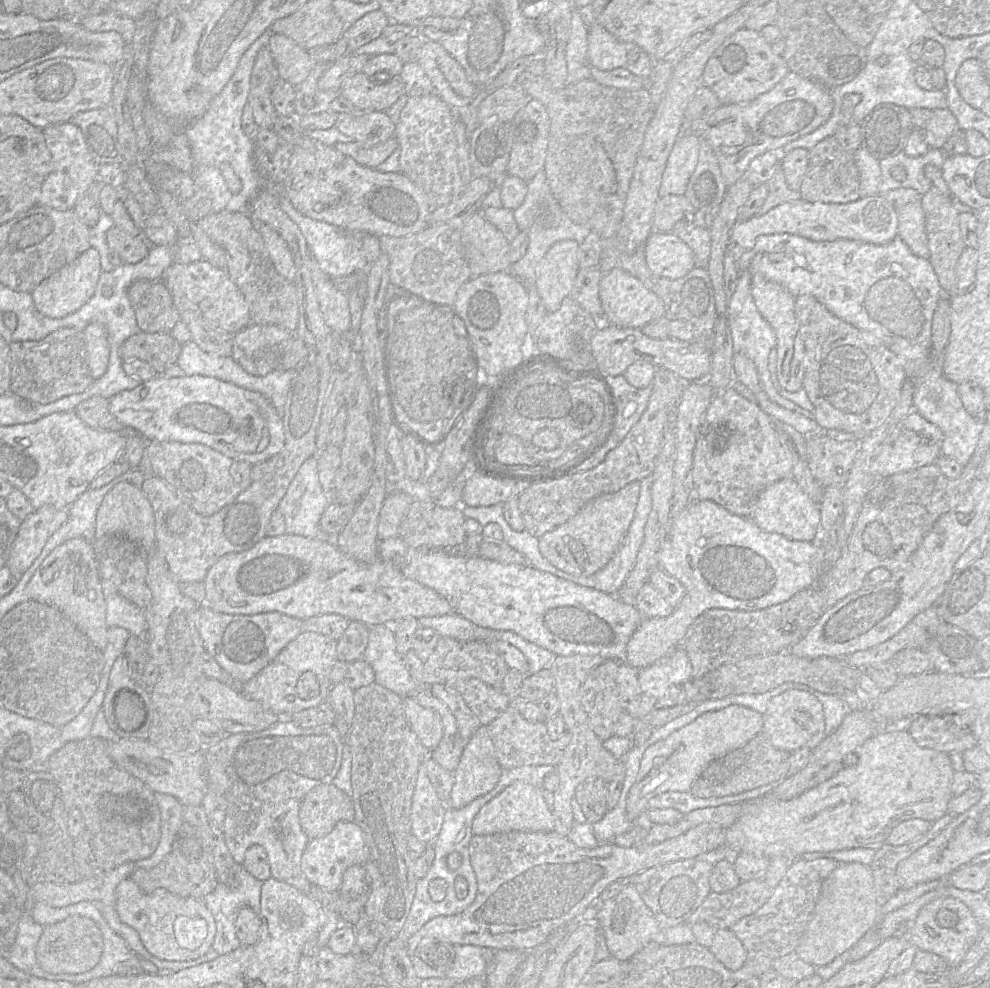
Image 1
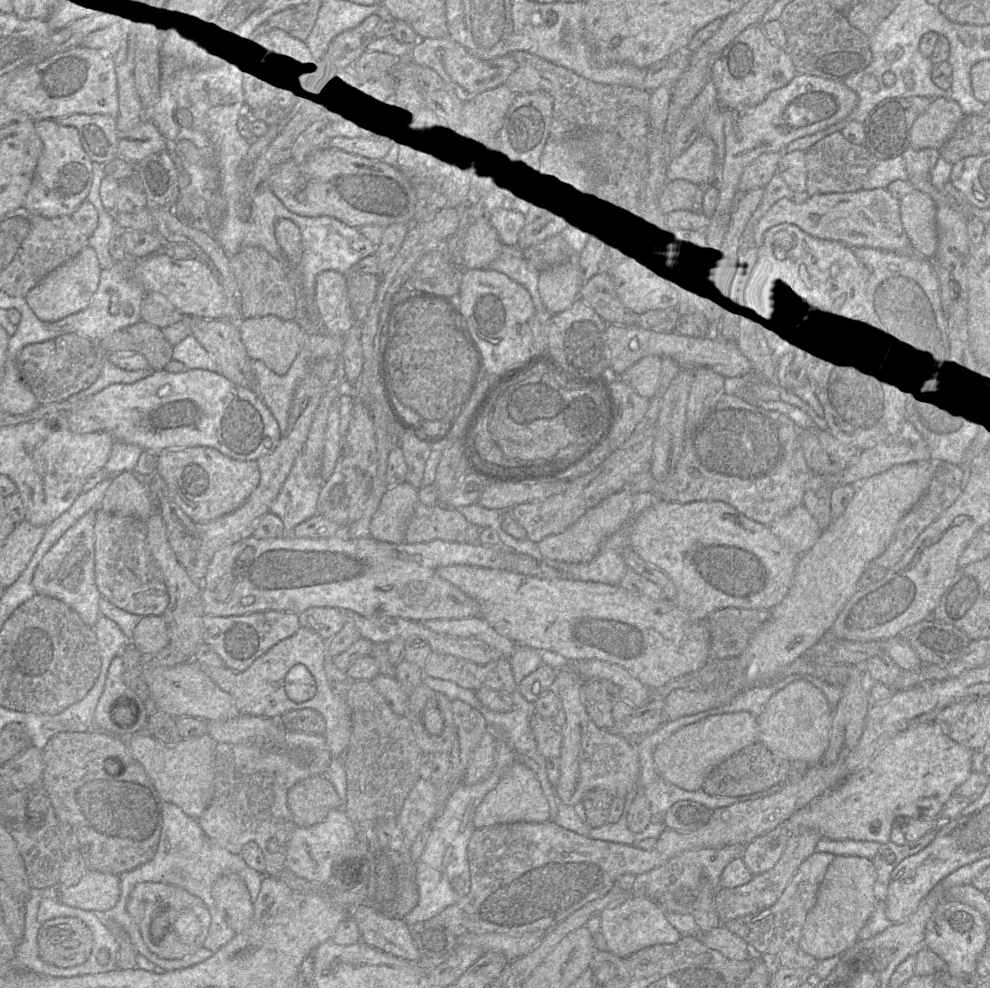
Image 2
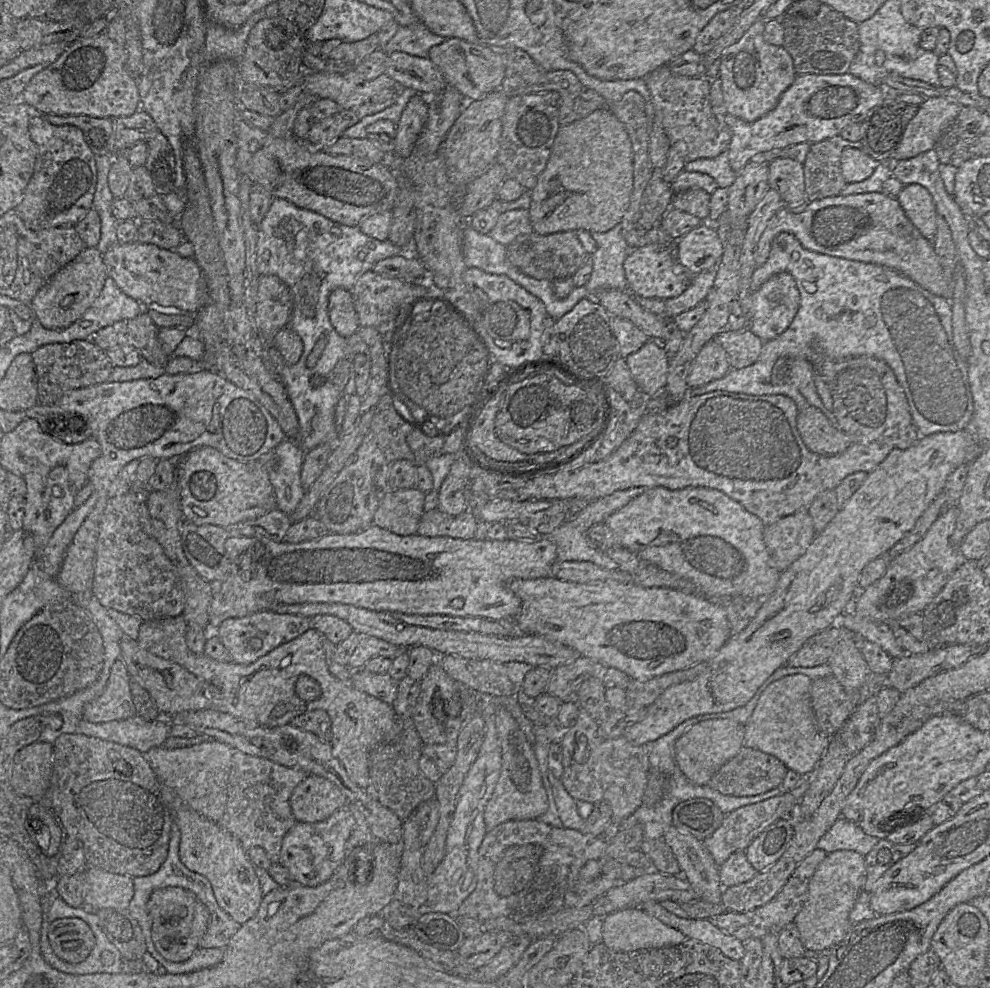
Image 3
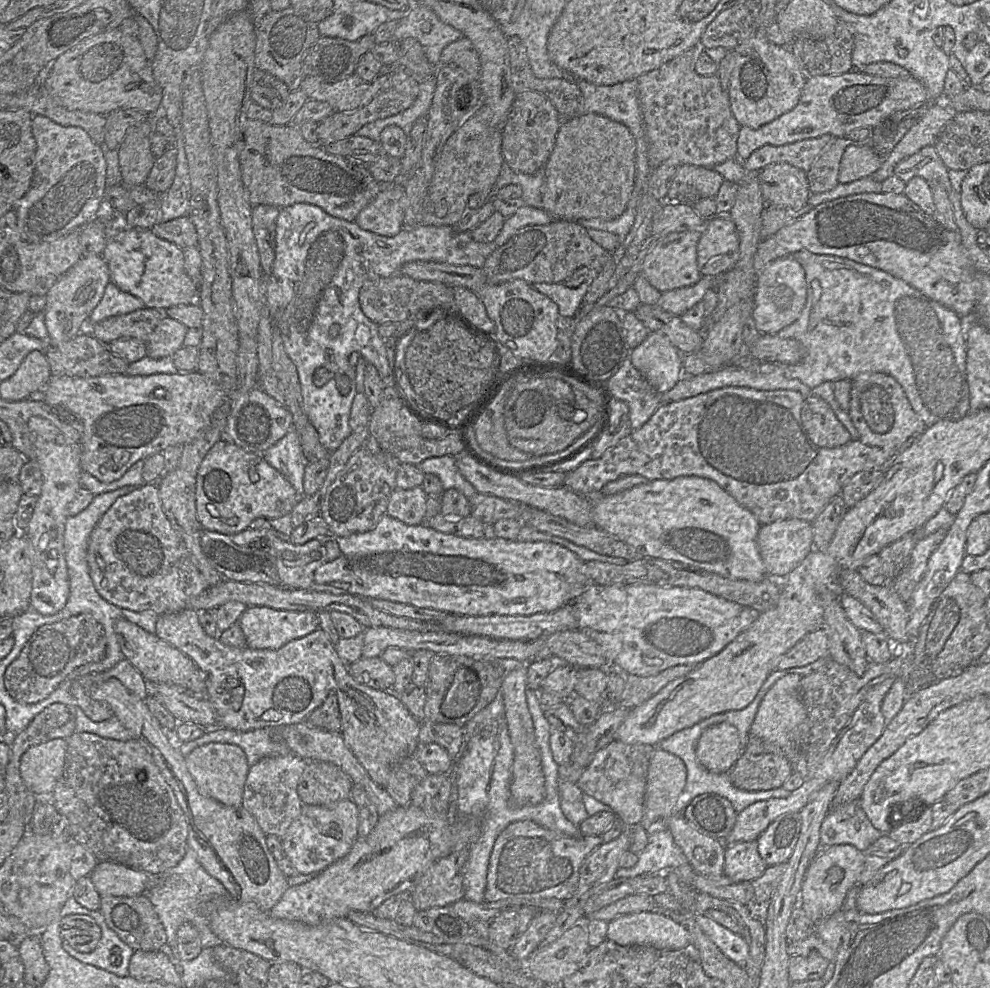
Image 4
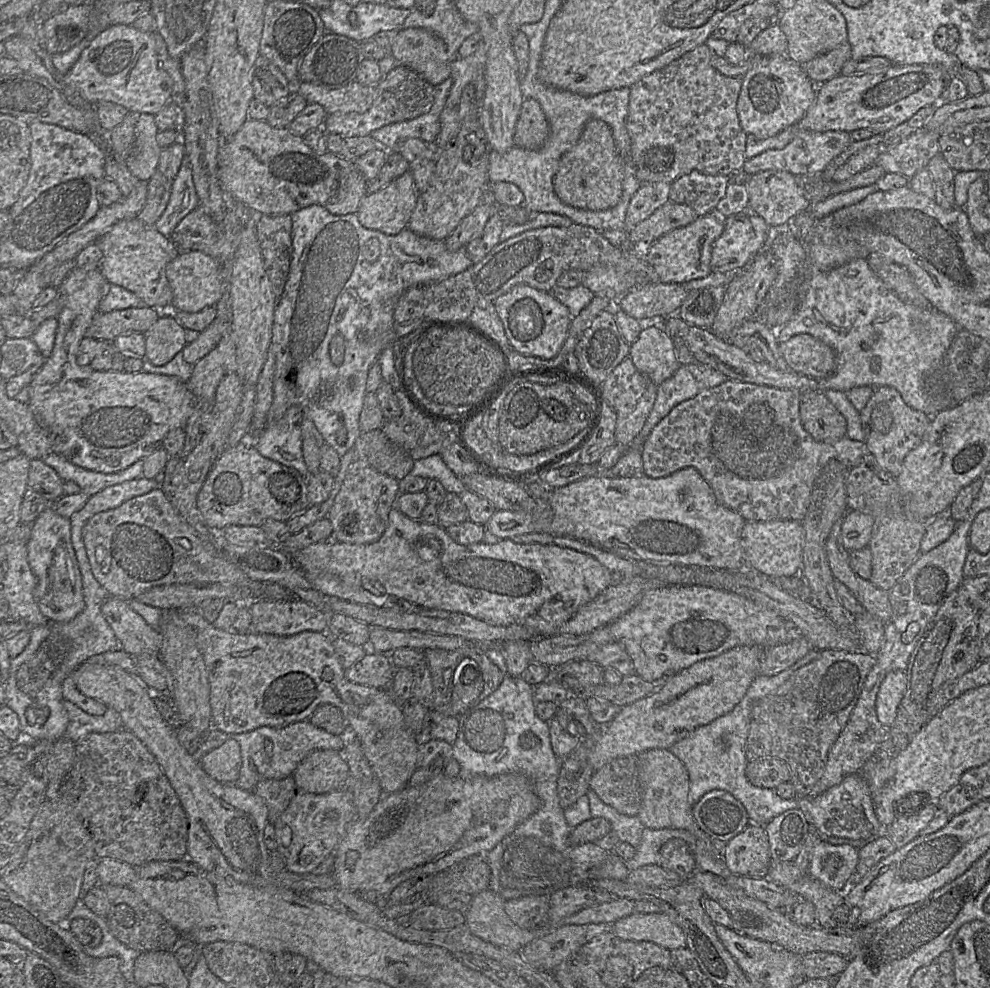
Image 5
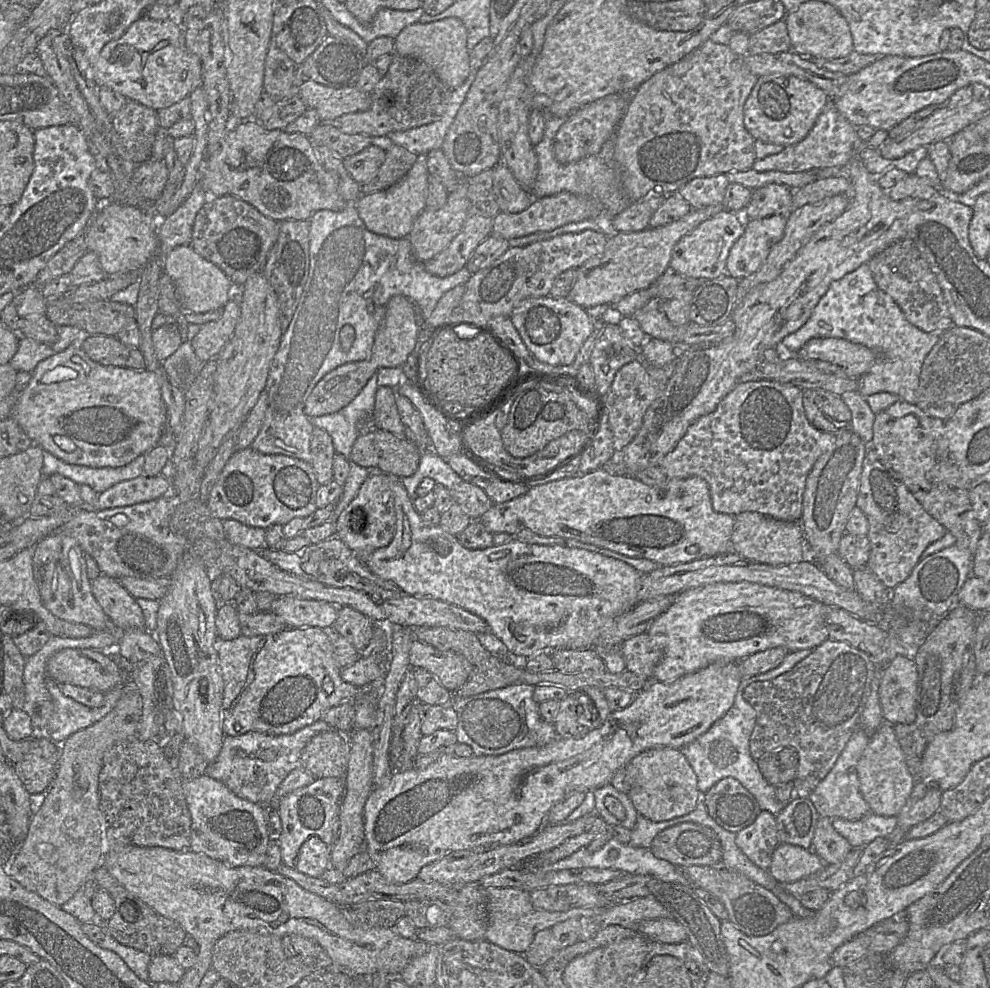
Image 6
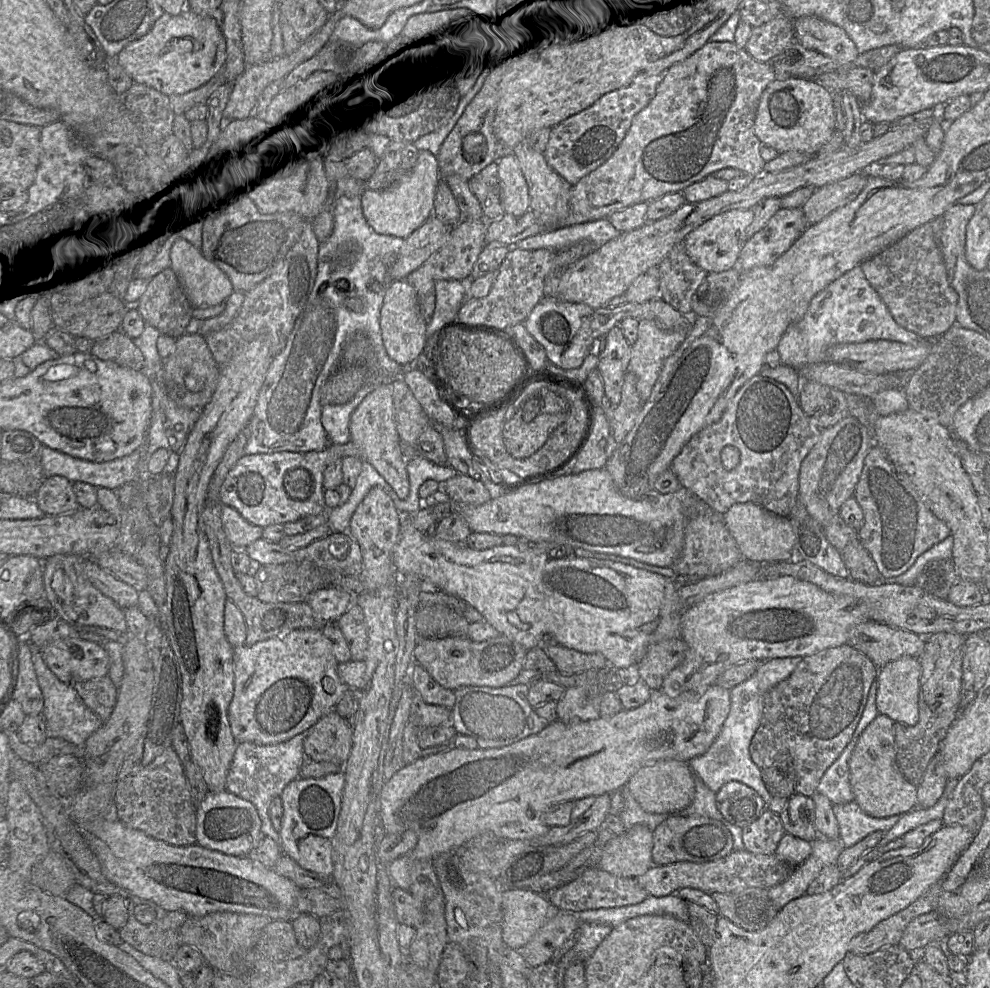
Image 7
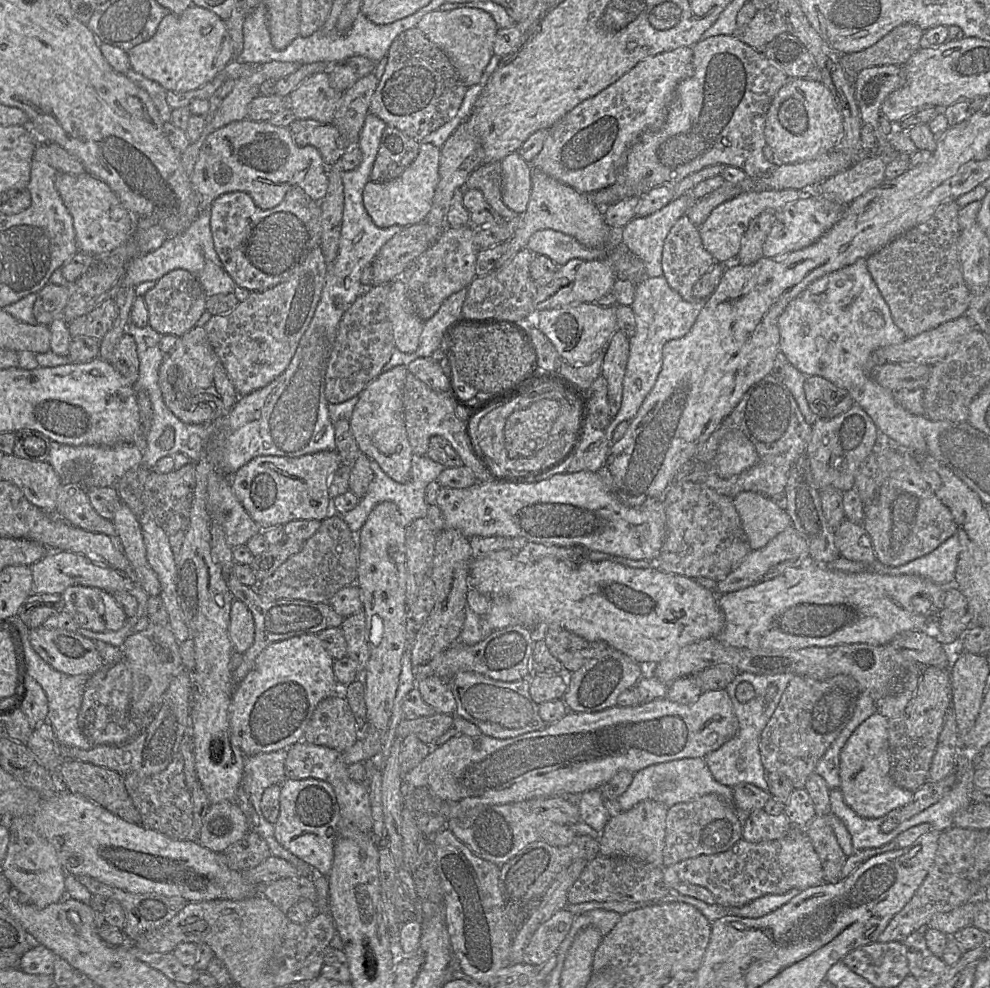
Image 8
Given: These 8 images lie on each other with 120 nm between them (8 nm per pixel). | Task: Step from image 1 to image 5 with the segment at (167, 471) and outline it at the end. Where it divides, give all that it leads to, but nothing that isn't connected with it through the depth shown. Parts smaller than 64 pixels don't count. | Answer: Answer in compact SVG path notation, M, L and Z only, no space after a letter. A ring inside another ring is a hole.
M247 441L222 451L197 496L200 516L214 532L229 525L261 526L266 519L286 522L309 506L307 477L294 468L263 457Z

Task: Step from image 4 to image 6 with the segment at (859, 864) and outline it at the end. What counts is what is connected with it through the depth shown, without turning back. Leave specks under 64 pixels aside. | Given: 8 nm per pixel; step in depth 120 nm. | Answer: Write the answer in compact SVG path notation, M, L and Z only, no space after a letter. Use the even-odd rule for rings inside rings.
M819 816L812 841L812 851L824 864L841 862L852 849L847 839L834 829L832 820Z

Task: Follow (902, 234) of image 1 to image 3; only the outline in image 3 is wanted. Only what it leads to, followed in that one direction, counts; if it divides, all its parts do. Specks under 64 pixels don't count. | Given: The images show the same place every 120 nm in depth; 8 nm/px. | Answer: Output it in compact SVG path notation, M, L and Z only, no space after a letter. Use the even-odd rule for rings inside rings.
M909 184L903 187L896 199L913 225L933 242L938 213L930 192L920 184Z

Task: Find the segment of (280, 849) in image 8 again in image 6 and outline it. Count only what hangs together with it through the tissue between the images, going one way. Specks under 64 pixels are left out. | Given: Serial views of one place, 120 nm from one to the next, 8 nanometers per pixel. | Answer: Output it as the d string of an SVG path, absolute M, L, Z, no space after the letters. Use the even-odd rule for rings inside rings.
M323 720L285 735L249 731L239 736L225 735L218 757L206 765L205 774L223 783L238 797L271 808L279 785L294 769L301 767L301 753L312 737L335 730Z

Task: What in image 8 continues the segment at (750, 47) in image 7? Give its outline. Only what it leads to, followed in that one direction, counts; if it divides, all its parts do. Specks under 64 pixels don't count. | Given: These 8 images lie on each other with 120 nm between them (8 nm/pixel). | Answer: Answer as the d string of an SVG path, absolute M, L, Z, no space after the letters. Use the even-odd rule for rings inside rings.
M774 7L757 10L752 20L735 29L734 37L762 51L778 34L786 31L786 25L780 14Z

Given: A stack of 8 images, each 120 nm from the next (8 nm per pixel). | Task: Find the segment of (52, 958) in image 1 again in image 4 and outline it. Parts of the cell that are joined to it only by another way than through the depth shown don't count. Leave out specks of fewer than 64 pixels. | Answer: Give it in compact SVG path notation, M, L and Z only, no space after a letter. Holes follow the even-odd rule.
M67 915L59 920L60 935L75 951L89 953L99 944L101 929L87 915Z

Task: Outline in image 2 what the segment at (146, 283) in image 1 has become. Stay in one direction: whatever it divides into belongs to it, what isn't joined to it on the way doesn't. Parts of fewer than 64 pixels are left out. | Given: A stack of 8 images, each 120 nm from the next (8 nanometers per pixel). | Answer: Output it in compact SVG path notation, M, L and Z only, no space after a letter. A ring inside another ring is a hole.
M147 294L142 301L141 320L159 329L167 328L185 319L186 317L161 294Z

